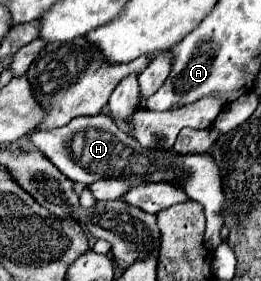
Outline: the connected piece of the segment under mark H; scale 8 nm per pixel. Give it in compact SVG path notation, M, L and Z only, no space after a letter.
M83 116L83 120L71 120L71 124L63 128L55 128L51 132L33 132L31 142L39 148L69 180L89 186L99 180L125 180L131 186L143 182L171 182L179 186L189 200L199 202L205 210L207 232L205 232L205 248L215 250L221 244L221 208L225 204L225 194L221 188L221 172L209 152L205 154L177 154L175 150L149 150L141 148L141 144L129 134L121 132L115 122L105 116Z

